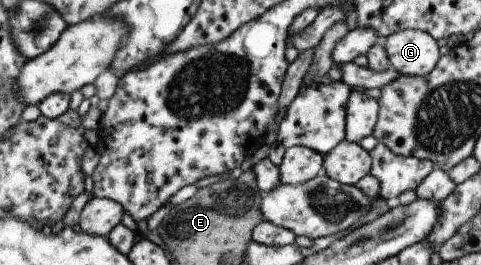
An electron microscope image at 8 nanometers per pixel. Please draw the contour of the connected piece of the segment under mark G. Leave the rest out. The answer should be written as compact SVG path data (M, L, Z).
M397 31L381 42L389 66L400 75L427 76L440 57L437 43L423 31Z

